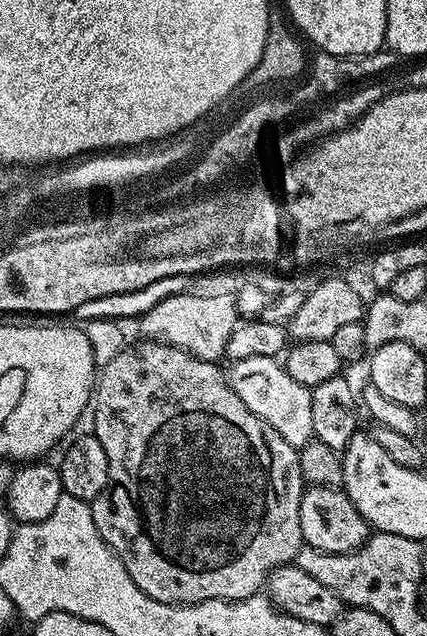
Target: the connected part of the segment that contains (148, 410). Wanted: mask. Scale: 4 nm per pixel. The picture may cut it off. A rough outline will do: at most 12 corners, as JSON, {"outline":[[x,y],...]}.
{"outline":[[104,363],[99,537],[155,601],[303,546],[292,447],[217,363]]}

